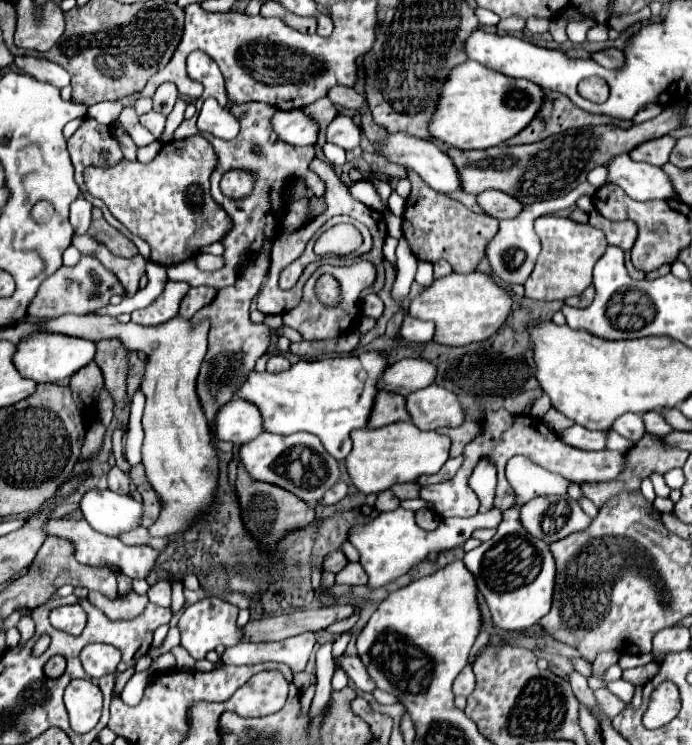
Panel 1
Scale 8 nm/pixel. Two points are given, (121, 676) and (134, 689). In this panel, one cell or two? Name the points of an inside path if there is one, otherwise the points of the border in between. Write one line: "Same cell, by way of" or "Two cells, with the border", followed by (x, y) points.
Two cells, with the border (120, 697), (125, 685), (128, 683), (130, 678), (135, 674), (135, 672)

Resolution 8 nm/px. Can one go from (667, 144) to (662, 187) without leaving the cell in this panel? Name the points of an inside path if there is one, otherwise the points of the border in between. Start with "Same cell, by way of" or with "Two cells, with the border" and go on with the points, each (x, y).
Two cells, with the border (630, 154), (630, 157), (634, 161), (646, 162), (650, 165), (657, 165), (658, 167), (662, 168)

